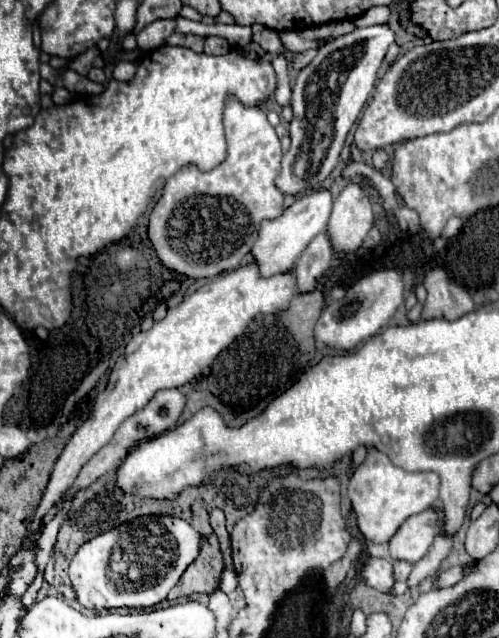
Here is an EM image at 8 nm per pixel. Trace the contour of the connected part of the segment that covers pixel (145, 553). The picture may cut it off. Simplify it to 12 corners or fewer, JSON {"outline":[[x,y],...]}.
{"outline":[[142,515],[70,563],[86,609],[152,607],[200,553],[180,517]]}

